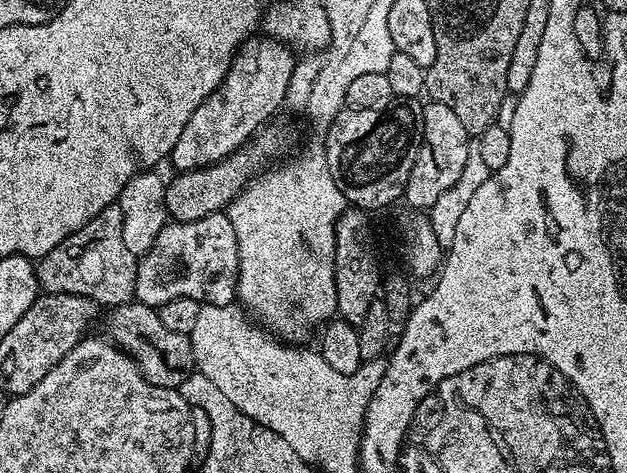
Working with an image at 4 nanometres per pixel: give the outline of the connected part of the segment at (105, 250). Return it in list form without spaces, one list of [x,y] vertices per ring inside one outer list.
[[[114,205],[103,209],[91,221],[87,221],[71,237],[59,241],[51,253],[41,256],[36,260],[37,286],[42,292],[54,295],[55,293],[67,293],[68,295],[82,295],[92,299],[94,303],[105,309],[112,309],[122,303],[130,302],[137,290],[137,265],[138,256],[127,249],[123,241],[123,213],[120,206]]]

